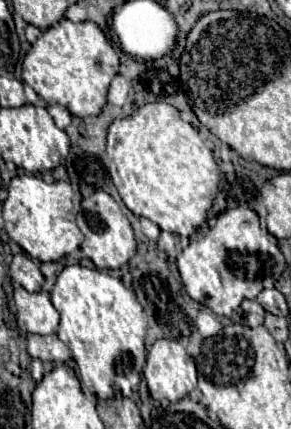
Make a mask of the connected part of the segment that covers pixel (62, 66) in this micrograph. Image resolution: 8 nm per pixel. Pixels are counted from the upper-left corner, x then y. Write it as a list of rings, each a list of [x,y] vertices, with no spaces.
[[[68,18],[50,26],[28,50],[22,62],[22,80],[46,104],[60,104],[78,118],[96,116],[106,104],[106,92],[118,74],[118,54],[96,22],[74,24]]]

